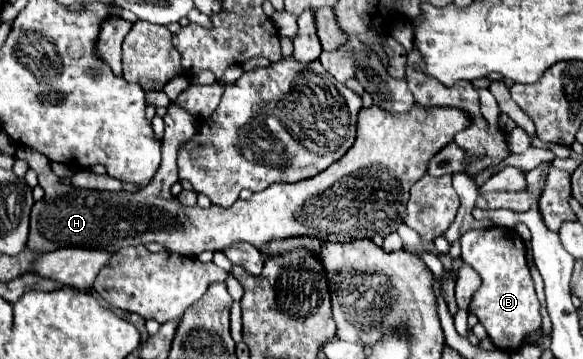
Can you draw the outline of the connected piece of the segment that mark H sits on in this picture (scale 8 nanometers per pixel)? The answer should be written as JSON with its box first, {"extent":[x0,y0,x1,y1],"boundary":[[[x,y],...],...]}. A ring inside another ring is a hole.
{"extent":[16,104,470,256],"boundary":[[[170,104],[164,116],[164,124],[166,124],[166,132],[164,132],[164,142],[162,142],[160,170],[150,180],[150,184],[138,192],[98,192],[98,190],[84,190],[84,188],[64,184],[50,170],[50,160],[46,156],[26,146],[18,146],[16,158],[22,158],[28,162],[28,166],[38,174],[38,184],[44,188],[44,194],[46,194],[42,202],[36,202],[32,206],[28,248],[32,252],[50,252],[62,246],[82,246],[82,248],[92,248],[92,250],[118,252],[122,246],[158,242],[170,252],[184,254],[184,256],[198,256],[204,250],[222,252],[232,242],[240,242],[240,240],[250,242],[252,246],[258,248],[270,240],[284,240],[284,238],[304,236],[304,234],[312,238],[322,238],[328,242],[350,242],[356,238],[374,238],[376,234],[386,236],[404,222],[410,186],[426,174],[430,158],[436,152],[440,152],[446,144],[450,144],[454,134],[464,130],[470,124],[470,118],[466,118],[462,110],[450,110],[450,108],[422,110],[422,106],[418,104],[414,104],[414,110],[410,110],[410,114],[386,114],[384,110],[378,110],[376,106],[364,108],[358,114],[358,134],[356,134],[354,146],[338,162],[322,170],[322,174],[316,174],[306,180],[298,180],[294,184],[268,186],[262,192],[254,192],[248,200],[236,200],[228,208],[218,208],[218,206],[186,208],[168,192],[168,182],[174,182],[174,180],[166,178],[166,170],[176,170],[178,146],[186,142],[186,138],[194,136],[196,118],[190,112],[186,112],[182,106]]]}

